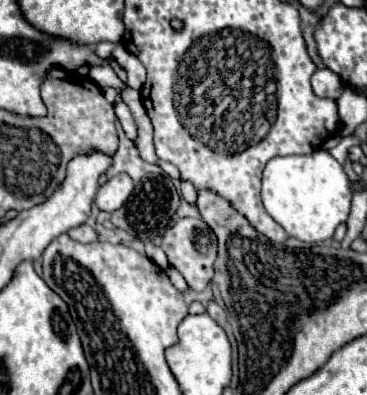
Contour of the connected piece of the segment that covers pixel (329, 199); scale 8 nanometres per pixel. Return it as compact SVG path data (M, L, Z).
M323 148L307 156L269 160L263 172L261 198L269 216L281 224L289 236L311 244L333 238L335 228L347 222L351 208L349 178L343 172L343 166Z

